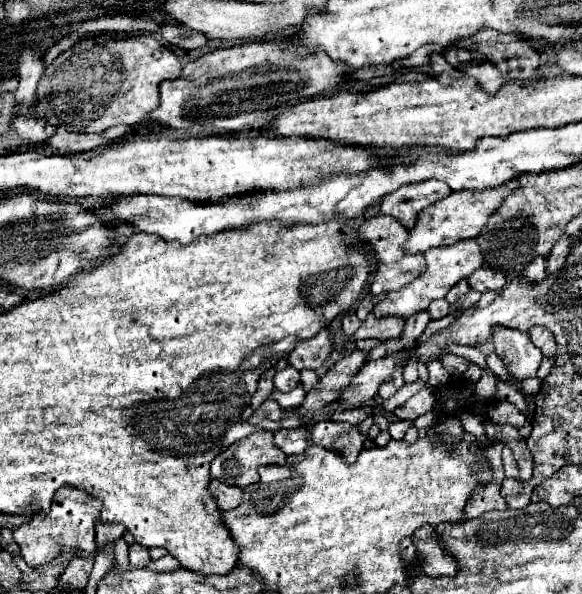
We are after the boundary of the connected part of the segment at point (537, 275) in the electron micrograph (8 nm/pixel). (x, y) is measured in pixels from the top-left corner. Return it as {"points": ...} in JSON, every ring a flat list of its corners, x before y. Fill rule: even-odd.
{"points":[[537,256,523,271,526,281,530,284,538,284,546,278,547,257]]}

